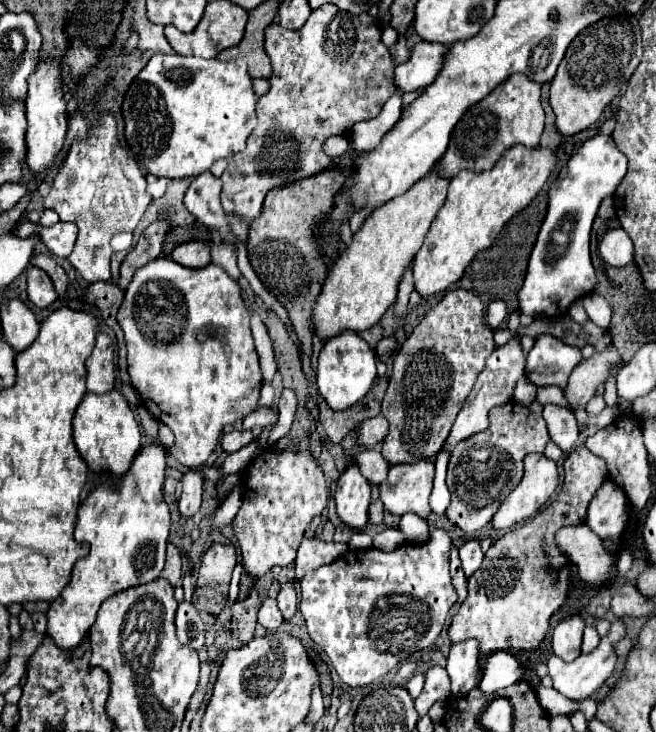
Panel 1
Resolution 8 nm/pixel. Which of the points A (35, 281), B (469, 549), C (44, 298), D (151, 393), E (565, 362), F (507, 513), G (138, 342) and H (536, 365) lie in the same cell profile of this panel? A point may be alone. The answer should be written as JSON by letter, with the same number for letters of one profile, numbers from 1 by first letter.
{"A":1,"B":2,"C":1,"D":3,"E":4,"F":5,"G":3,"H":4}

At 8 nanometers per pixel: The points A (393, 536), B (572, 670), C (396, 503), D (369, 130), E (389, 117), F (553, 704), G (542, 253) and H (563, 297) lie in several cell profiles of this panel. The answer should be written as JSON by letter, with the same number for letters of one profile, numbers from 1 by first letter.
{"A":1,"B":2,"C":3,"D":4,"E":4,"F":5,"G":6,"H":6}

